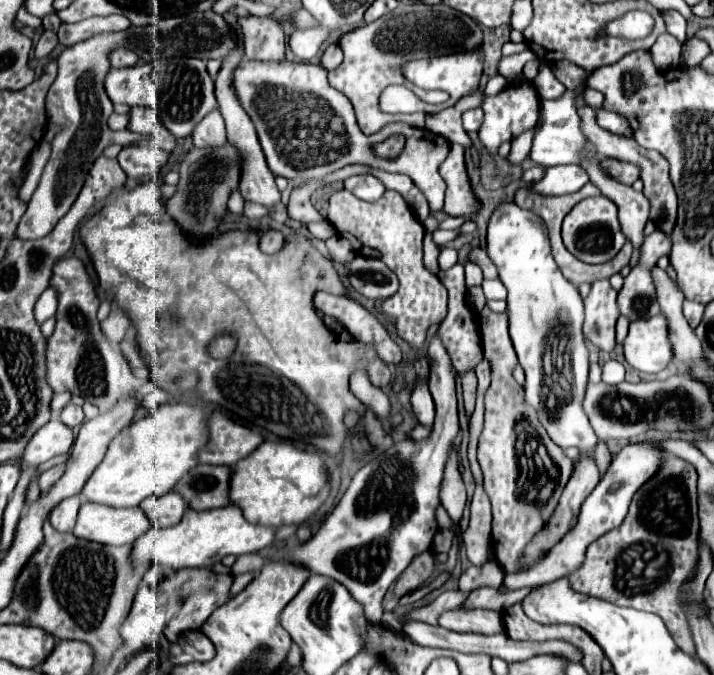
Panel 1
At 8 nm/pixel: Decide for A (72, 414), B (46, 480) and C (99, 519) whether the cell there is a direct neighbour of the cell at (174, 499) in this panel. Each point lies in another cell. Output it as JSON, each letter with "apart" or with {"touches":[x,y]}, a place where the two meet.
{"A":"apart","B":"apart","C":{"touches":[146,514]}}

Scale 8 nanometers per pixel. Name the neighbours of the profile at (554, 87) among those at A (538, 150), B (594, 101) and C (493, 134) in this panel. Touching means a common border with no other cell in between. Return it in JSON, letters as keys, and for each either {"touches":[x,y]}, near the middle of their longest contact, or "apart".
{"A":{"touches":[555,97]},"B":"apart","C":{"touches":[536,89]}}

